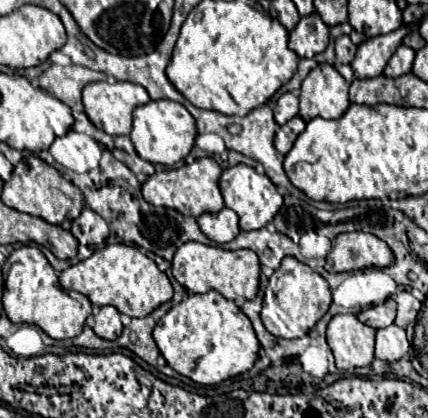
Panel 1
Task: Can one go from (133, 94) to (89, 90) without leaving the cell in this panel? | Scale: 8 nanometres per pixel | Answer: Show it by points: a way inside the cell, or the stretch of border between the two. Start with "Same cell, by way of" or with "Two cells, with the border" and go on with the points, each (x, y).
Same cell, by way of (124, 91)

